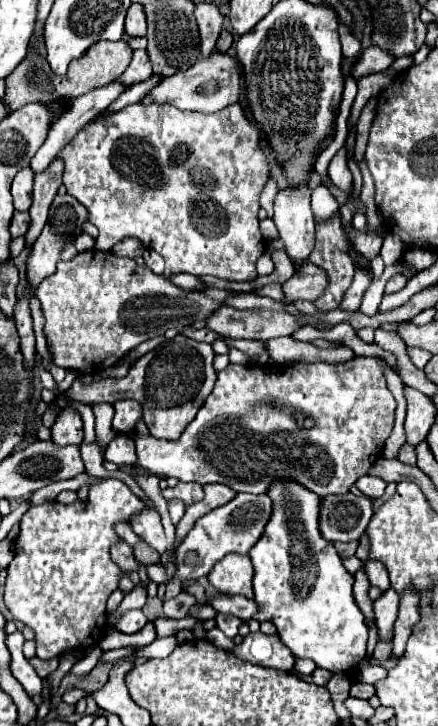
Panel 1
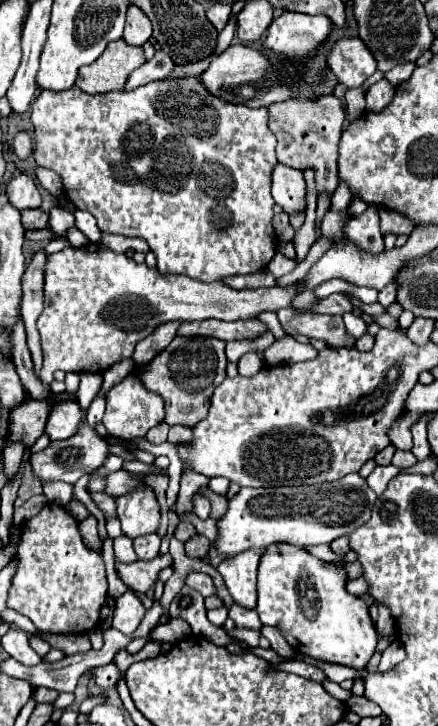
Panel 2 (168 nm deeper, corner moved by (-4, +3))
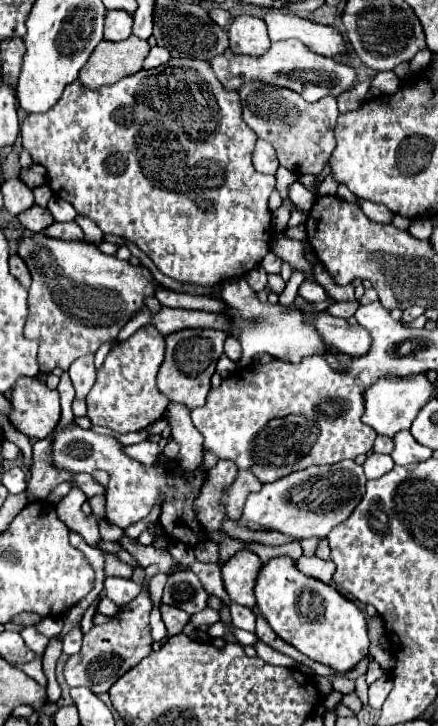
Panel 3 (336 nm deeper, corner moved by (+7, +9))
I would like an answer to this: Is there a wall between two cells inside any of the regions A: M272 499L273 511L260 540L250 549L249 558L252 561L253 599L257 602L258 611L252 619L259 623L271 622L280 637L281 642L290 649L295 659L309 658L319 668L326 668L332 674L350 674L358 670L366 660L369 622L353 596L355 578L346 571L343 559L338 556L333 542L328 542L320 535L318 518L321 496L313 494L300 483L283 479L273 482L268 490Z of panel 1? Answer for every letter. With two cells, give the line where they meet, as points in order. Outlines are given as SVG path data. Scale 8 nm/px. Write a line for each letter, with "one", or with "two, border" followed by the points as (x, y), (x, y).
A: one

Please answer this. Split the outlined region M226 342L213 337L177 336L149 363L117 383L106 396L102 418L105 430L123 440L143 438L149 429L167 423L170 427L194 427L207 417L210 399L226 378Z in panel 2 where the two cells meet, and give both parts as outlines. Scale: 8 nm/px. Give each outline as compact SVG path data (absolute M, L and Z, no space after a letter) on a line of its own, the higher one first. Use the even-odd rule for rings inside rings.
M178 335L149 363L135 370L133 375L143 387L164 400L164 423L170 427L194 427L207 417L210 399L227 376L225 345L225 341L213 337Z
M128 374L121 383L114 385L107 394L106 410L102 423L112 437L119 437L123 440L143 438L149 429L159 425L164 420L164 400L160 398L160 395L147 391L141 381L133 374Z

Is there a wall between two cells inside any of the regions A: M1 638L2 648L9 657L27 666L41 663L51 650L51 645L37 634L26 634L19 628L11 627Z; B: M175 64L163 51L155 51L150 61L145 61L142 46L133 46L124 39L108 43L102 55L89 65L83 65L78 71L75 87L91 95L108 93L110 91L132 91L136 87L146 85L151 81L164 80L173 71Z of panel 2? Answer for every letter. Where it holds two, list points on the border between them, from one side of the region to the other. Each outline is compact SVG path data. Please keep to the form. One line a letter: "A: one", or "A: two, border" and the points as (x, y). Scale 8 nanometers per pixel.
A: two, border (29, 634), (29, 646), (43, 657)
B: two, border (145, 61), (126, 78), (121, 89)

